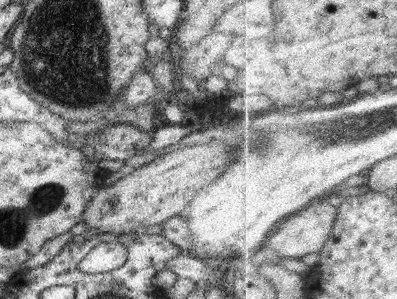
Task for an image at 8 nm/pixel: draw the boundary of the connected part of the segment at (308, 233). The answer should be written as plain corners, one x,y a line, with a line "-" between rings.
314,202
297,217
286,222
271,238
270,246
276,247
290,258
304,258
322,252
337,225
340,206

